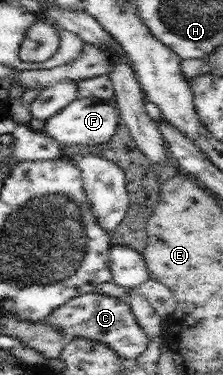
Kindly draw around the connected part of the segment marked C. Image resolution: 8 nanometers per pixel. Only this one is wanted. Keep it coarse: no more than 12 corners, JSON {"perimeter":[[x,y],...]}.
{"perimeter":[[89,292],[45,319],[65,338],[103,342],[121,359],[145,352],[149,334],[127,298]]}

